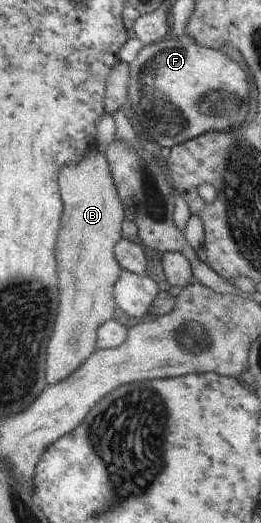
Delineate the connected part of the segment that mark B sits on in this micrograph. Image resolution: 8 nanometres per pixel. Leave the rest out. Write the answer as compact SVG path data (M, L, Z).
M97 146L90 148L85 160L65 166L59 171L59 193L63 199L63 217L57 235L57 265L59 265L59 315L53 330L53 337L47 349L47 385L64 380L73 373L97 349L96 331L98 327L113 319L117 309L114 285L122 268L114 254L114 245L122 238L124 209L118 198L106 157L99 153Z

